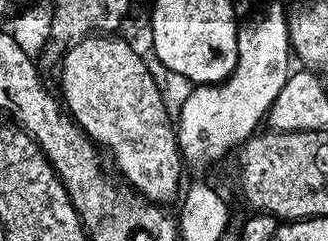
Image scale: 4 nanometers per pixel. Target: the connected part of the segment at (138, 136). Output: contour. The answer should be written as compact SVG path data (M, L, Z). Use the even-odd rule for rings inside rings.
M92 34L71 45L63 53L58 65L59 88L63 91L61 100L71 119L87 133L87 137L100 149L108 148L111 151L120 174L138 195L152 204L171 206L175 199L175 203L180 199L181 189L184 187L185 161L179 150L179 134L176 125L171 124L169 115L165 112L157 82L149 74L145 62L134 52L130 39L122 40L121 37L119 34Z

